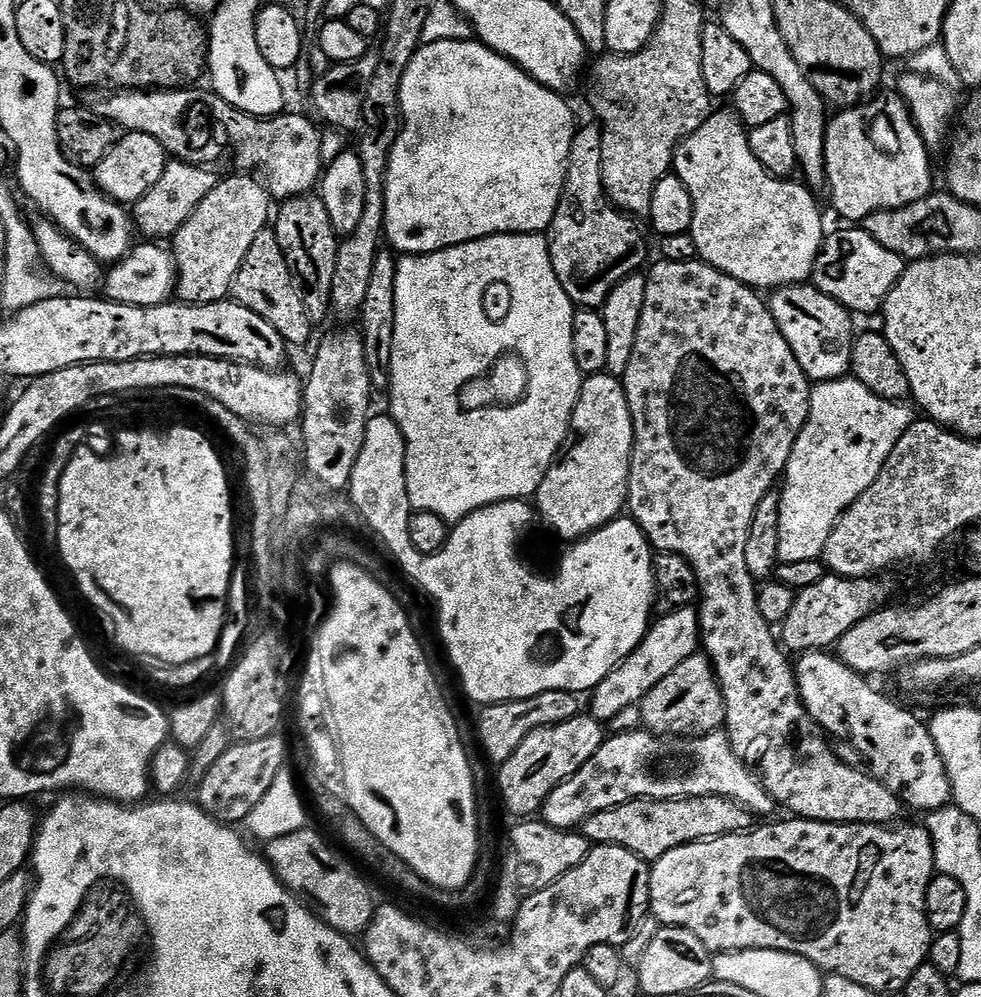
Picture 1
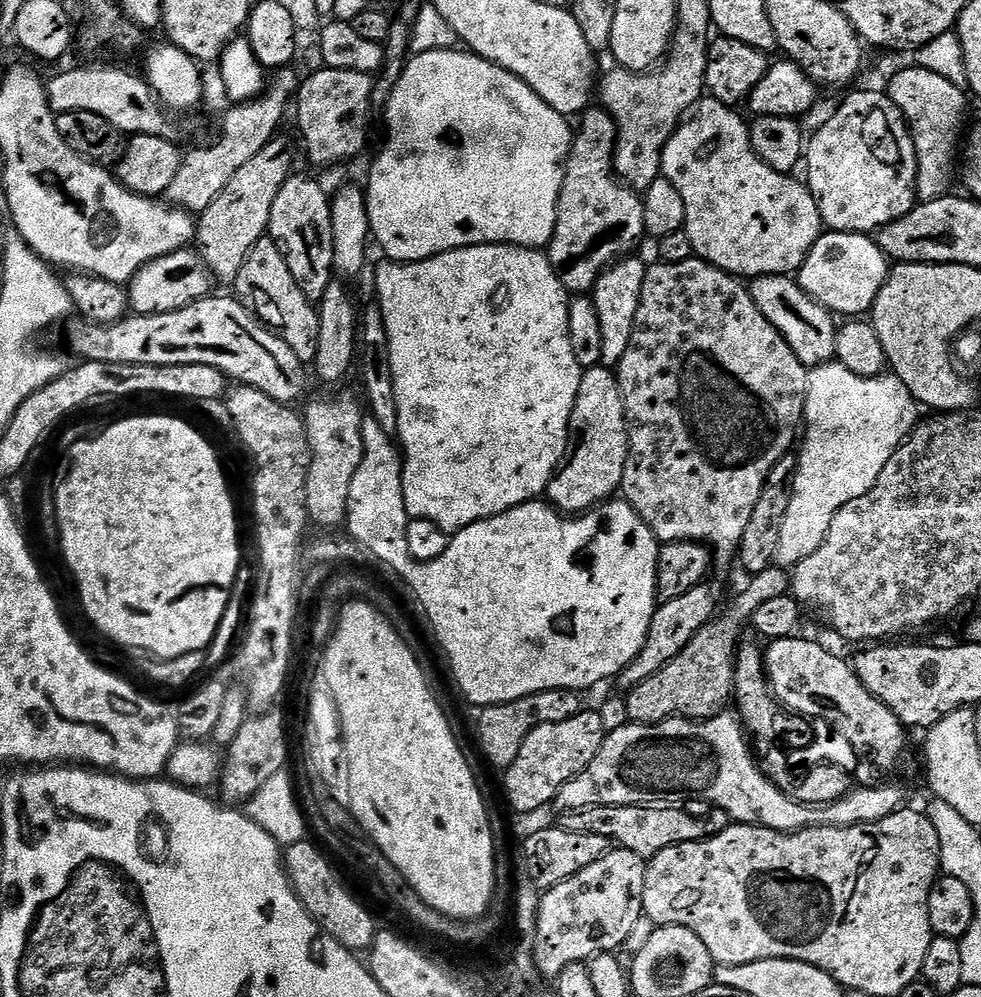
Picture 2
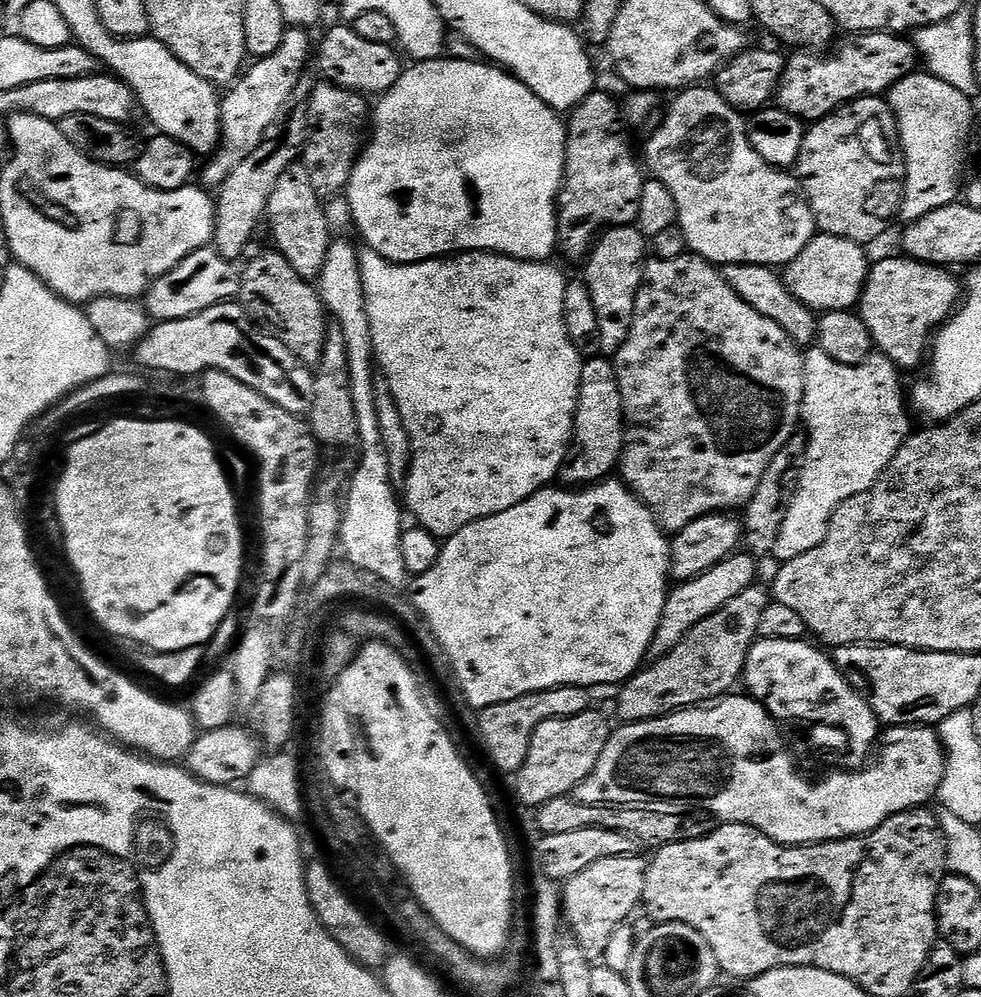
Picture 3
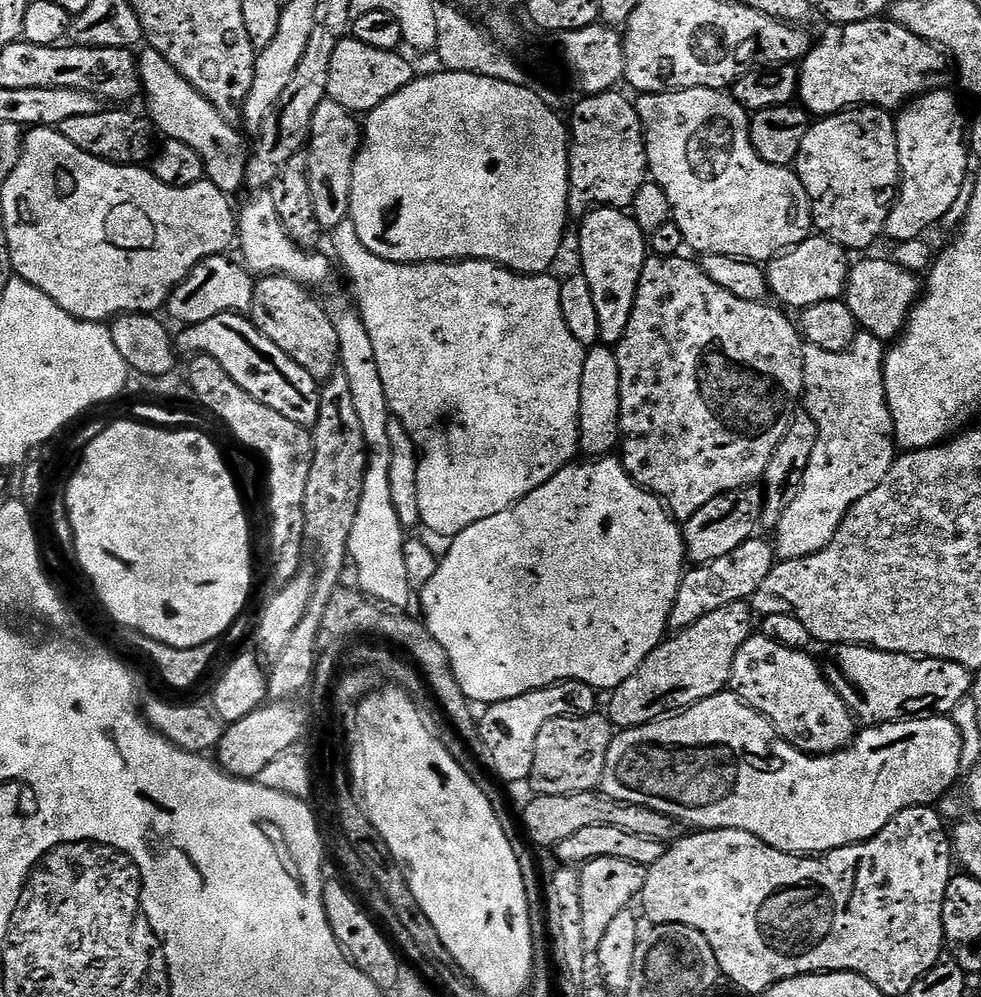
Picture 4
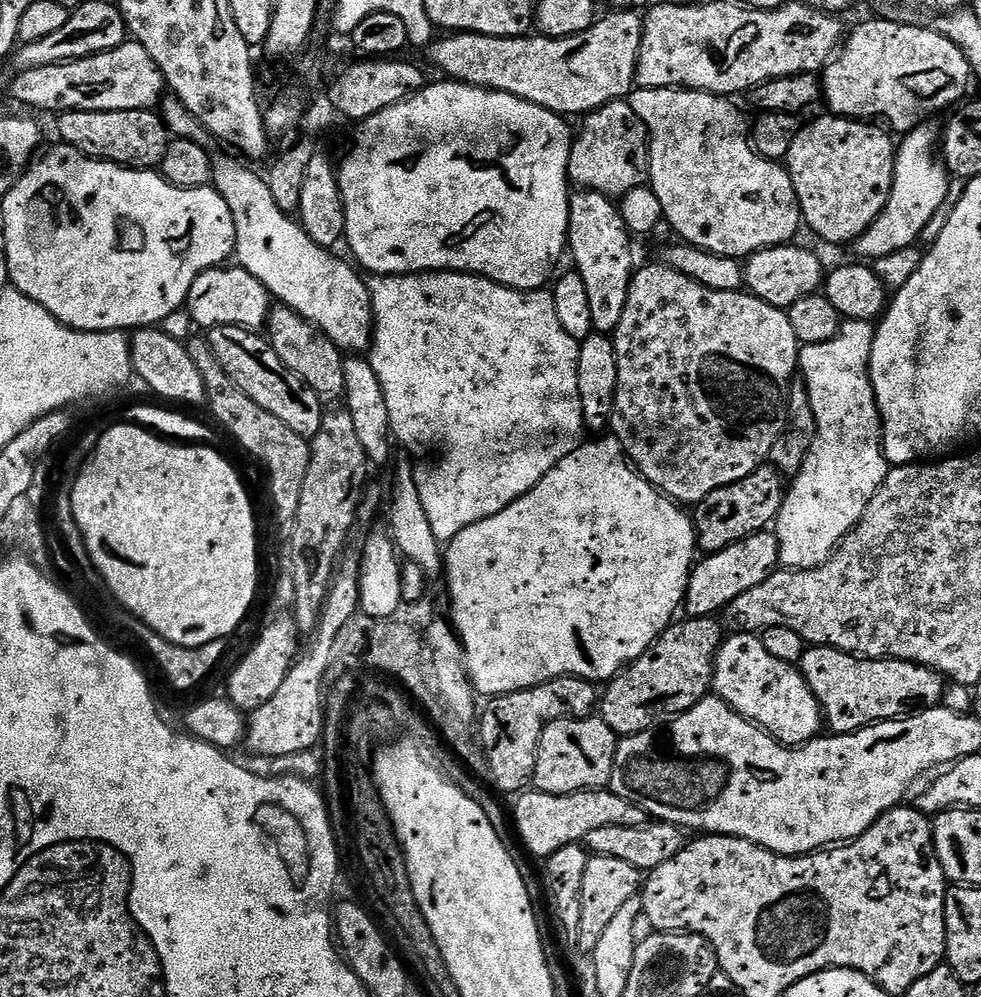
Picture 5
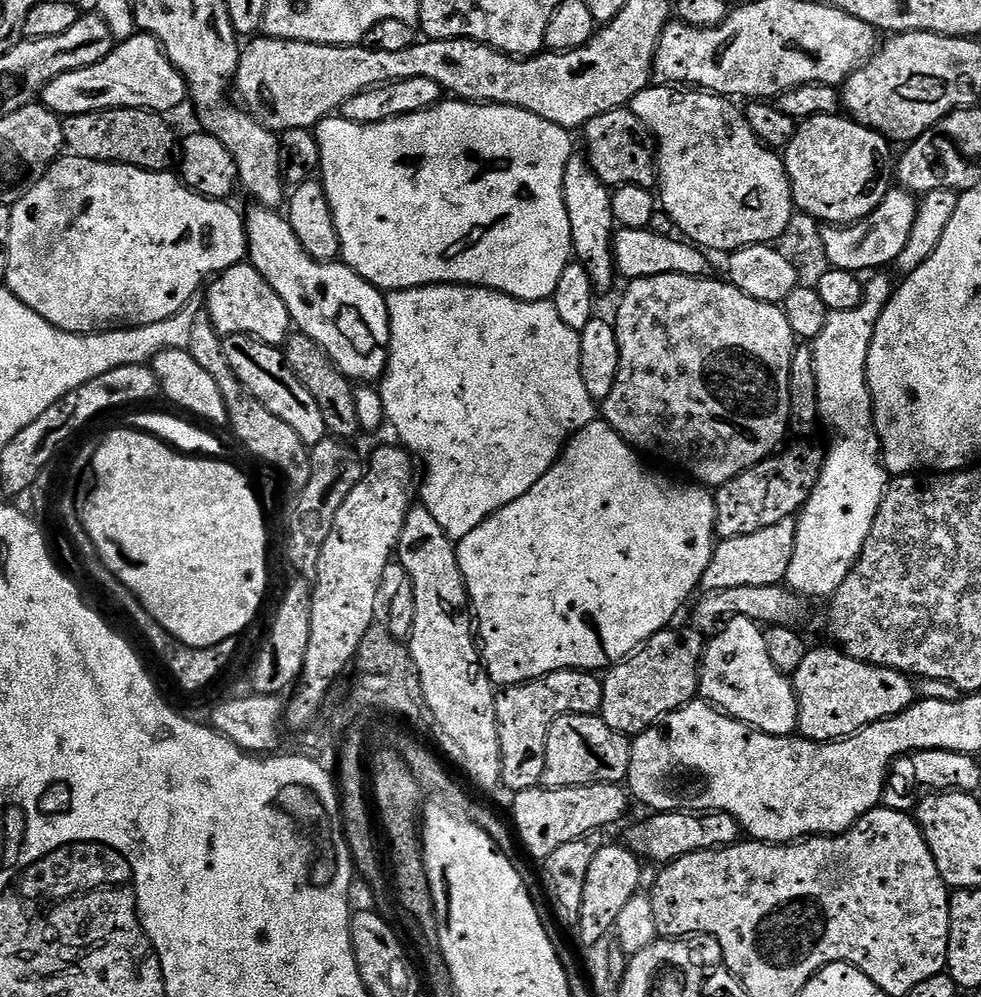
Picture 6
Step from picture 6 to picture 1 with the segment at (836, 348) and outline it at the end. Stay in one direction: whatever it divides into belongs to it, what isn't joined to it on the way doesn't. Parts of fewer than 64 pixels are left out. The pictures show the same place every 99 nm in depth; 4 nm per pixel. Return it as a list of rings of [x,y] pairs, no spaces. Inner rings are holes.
[[[855,378],[822,380],[813,387],[806,426],[794,442],[794,450],[782,477],[779,510],[779,558],[783,564],[817,560],[823,555],[829,536],[840,515],[878,478],[894,446],[914,423],[914,415],[904,402],[878,398]]]

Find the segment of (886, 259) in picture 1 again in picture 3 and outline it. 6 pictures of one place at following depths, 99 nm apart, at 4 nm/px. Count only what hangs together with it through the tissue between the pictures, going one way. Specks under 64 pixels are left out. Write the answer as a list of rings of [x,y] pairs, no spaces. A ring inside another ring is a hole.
[[[817,234],[812,241],[783,269],[784,285],[807,308],[817,314],[825,312],[846,312],[855,309],[868,283],[870,259],[861,245],[853,240]]]

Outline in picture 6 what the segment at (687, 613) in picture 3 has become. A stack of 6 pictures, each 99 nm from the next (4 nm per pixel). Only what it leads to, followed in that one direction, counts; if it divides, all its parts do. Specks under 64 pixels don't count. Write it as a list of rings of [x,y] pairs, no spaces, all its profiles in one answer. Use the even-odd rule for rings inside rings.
[[[783,520],[758,534],[746,534],[742,538],[720,540],[712,549],[710,566],[702,581],[705,593],[722,590],[738,590],[738,586],[779,585],[788,575],[788,567],[794,554],[796,541],[796,520]]]

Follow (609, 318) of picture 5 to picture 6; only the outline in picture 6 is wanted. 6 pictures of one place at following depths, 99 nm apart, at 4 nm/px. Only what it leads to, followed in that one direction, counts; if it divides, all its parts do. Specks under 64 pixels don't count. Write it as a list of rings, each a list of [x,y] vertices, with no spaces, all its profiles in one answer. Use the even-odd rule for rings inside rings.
[[[574,154],[568,159],[564,175],[564,201],[566,214],[570,218],[572,231],[572,251],[575,259],[590,274],[590,282],[597,293],[604,294],[618,281],[616,259],[612,253],[616,219],[612,213],[612,192],[608,185],[601,182],[598,174],[594,174],[587,155]]]

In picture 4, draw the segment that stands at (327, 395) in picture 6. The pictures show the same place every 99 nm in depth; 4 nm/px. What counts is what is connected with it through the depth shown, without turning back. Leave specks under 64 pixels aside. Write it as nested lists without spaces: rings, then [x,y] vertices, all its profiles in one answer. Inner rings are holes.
[[[271,274],[261,275],[252,290],[250,319],[259,332],[266,334],[266,338],[282,350],[282,354],[290,354],[290,358],[294,358],[294,362],[310,374],[310,378],[323,382],[338,372],[338,330],[334,330],[327,307],[323,303],[320,305],[308,292],[311,291],[295,280]]]

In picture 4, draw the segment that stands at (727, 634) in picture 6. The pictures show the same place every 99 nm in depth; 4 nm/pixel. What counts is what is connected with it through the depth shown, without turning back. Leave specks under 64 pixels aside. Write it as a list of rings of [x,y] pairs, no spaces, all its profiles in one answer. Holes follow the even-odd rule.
[[[753,634],[734,658],[730,688],[743,704],[749,704],[755,712],[765,716],[776,728],[776,733],[799,752],[839,752],[852,743],[858,724],[824,677],[817,657],[815,660],[808,654],[798,648],[778,646],[778,642],[770,642],[770,638]]]

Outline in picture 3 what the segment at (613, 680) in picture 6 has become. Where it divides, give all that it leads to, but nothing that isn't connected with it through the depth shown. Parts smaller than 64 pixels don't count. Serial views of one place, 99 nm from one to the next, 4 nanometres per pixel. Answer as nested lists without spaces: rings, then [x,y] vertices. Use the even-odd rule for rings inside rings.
[[[753,586],[742,590],[738,598],[730,598],[722,610],[710,614],[692,632],[685,636],[684,641],[671,648],[669,652],[663,653],[652,665],[641,667],[631,680],[627,681],[619,689],[620,701],[616,708],[620,711],[621,721],[637,724],[643,720],[657,720],[663,716],[669,716],[671,712],[680,712],[684,708],[695,708],[697,706],[707,705],[709,702],[715,702],[731,693],[735,684],[741,683],[748,651],[756,643],[760,636],[760,623],[762,614],[766,614],[770,603],[770,592],[767,587]]]

